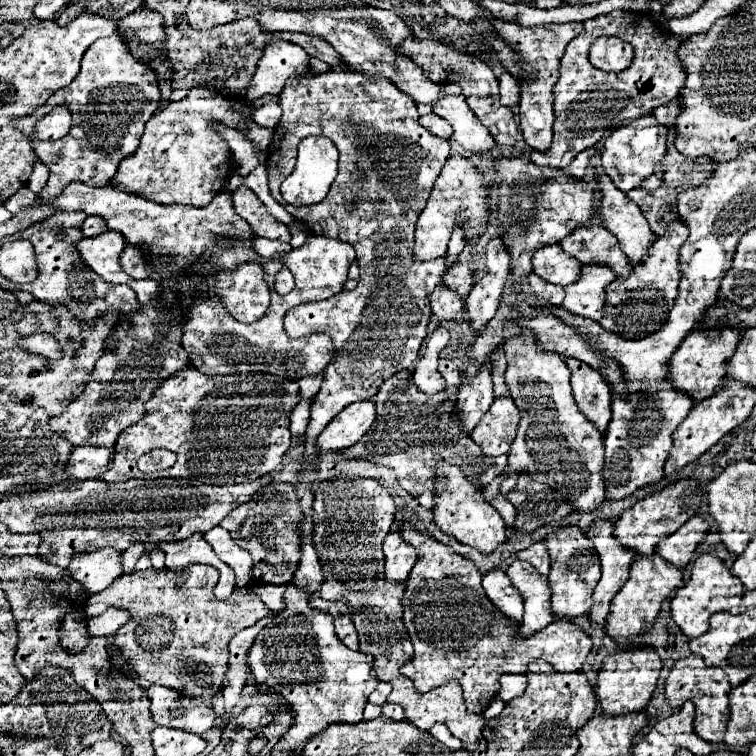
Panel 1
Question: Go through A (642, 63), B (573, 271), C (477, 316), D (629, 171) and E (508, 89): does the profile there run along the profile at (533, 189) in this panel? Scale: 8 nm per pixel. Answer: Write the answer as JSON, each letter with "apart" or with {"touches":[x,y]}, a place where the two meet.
{"A":{"touches":[545,165]},"B":{"touches":[537,250]},"C":{"touches":[506,251]},"D":"apart","E":"apart"}

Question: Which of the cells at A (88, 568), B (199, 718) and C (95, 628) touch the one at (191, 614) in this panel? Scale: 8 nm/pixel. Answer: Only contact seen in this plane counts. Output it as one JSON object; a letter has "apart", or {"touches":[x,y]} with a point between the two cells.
{"A":{"touches":[105,588]},"B":{"touches":[181,690]},"C":{"touches":[115,607]}}

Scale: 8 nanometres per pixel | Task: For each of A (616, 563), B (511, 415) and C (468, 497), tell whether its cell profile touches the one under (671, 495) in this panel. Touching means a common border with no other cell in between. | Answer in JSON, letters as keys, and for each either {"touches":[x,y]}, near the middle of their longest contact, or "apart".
{"A":{"touches":[628,548]},"B":"apart","C":"apart"}

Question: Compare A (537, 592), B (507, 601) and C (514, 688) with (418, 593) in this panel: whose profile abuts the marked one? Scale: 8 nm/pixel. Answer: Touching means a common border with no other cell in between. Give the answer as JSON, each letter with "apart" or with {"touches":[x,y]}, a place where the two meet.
{"A":{"touches":[536,630]},"B":{"touches":[495,605]},"C":{"touches":[506,673]}}

